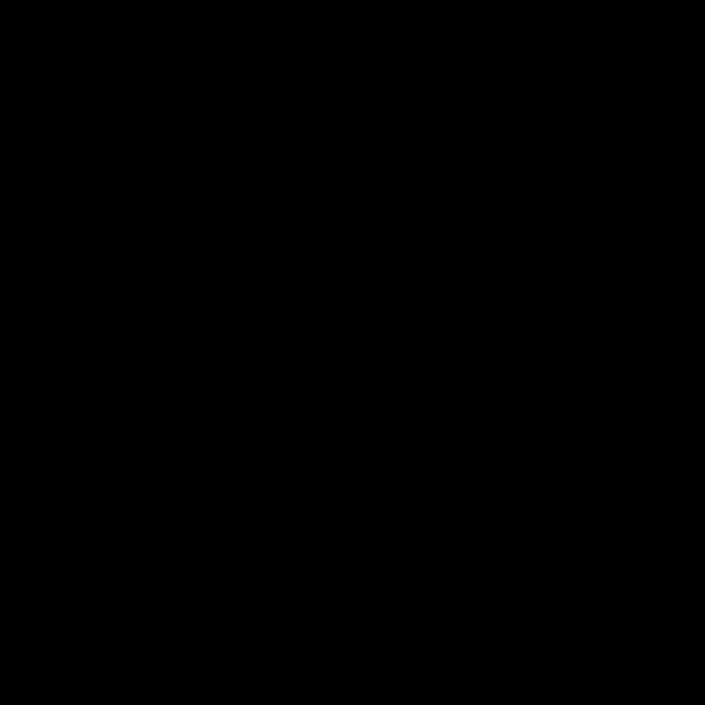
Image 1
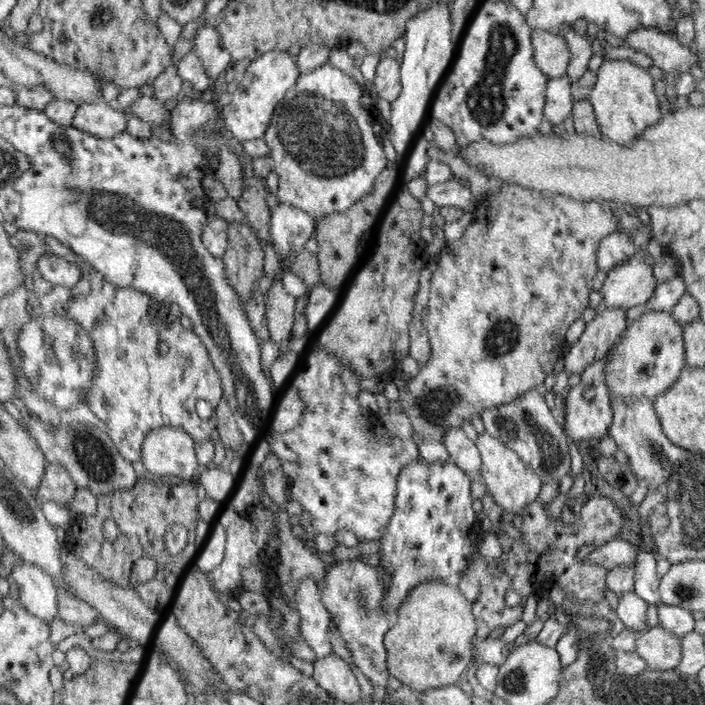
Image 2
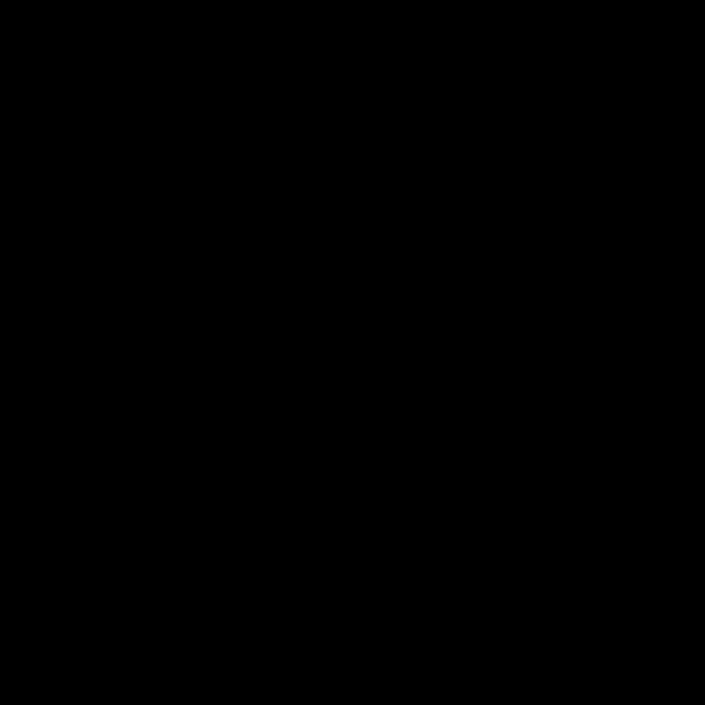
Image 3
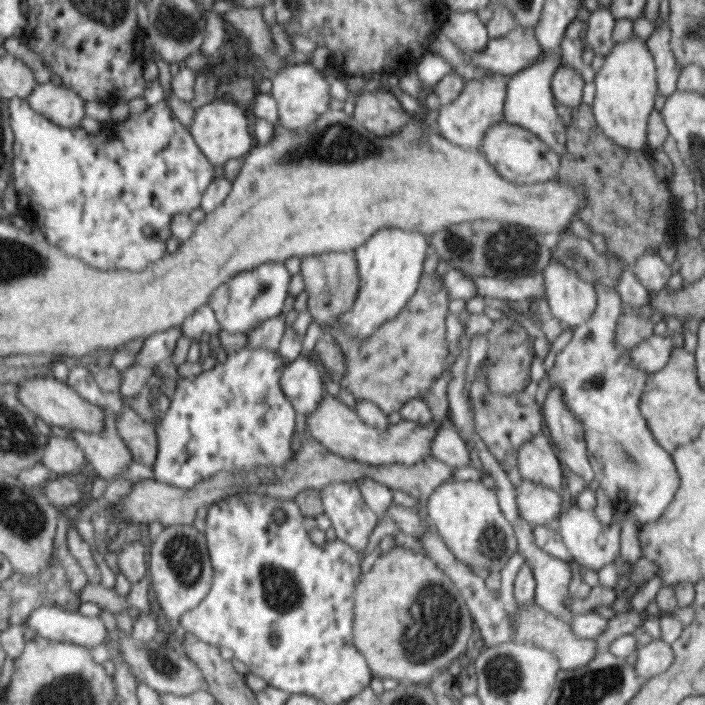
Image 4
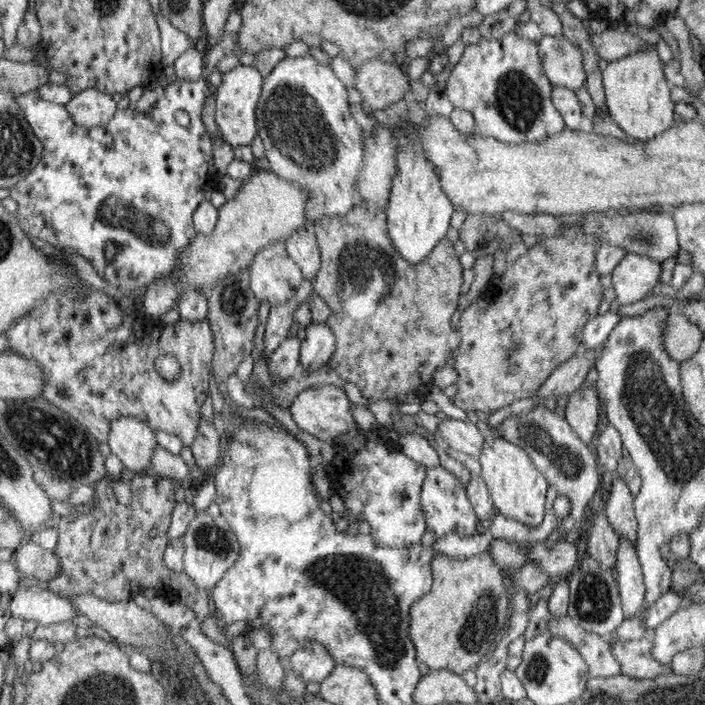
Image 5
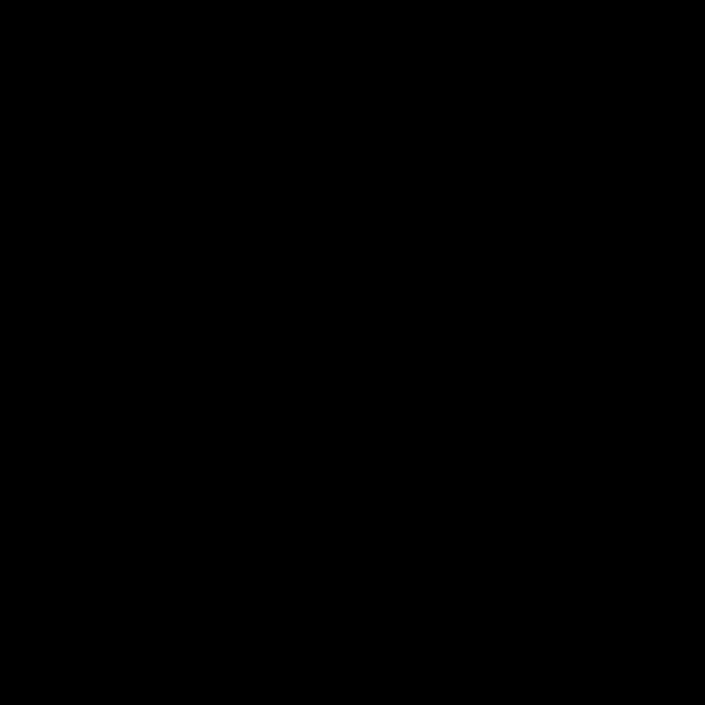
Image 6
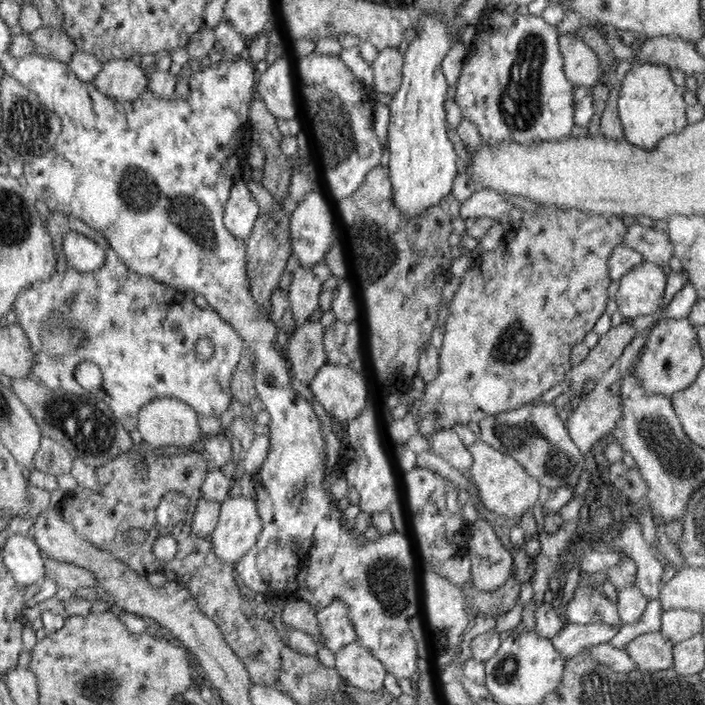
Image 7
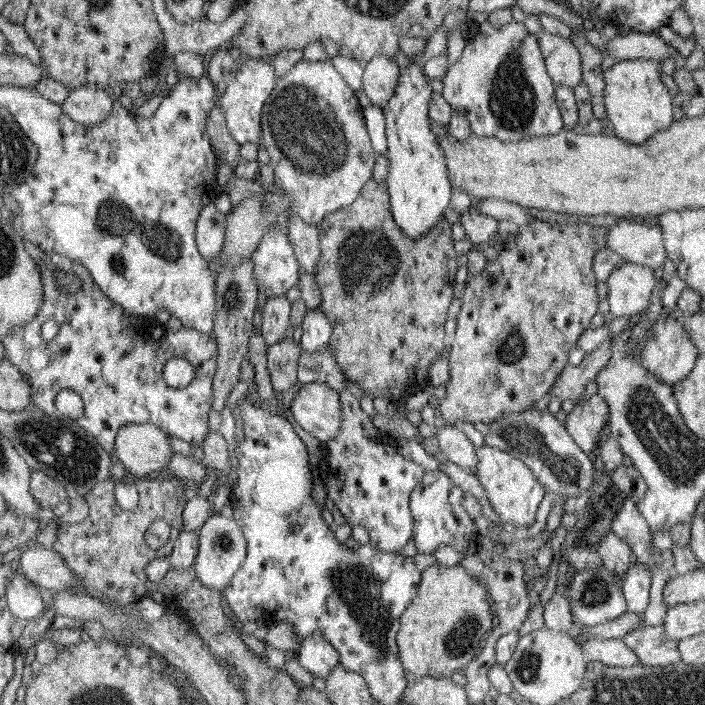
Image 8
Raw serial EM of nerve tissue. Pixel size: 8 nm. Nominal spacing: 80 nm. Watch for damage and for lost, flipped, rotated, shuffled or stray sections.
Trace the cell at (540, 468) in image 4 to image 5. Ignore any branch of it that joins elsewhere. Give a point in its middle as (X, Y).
(581, 412)

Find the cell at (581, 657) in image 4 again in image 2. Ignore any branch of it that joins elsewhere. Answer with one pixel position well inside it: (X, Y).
(662, 651)

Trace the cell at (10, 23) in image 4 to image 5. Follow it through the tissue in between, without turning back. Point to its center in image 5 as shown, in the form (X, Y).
(9, 2)

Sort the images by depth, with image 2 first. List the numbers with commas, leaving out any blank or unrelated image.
2, 7, 8, 5, 4

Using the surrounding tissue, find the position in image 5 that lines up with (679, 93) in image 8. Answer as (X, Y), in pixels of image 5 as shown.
(679, 92)

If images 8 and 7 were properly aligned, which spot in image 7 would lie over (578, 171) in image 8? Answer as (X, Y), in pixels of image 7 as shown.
(589, 172)

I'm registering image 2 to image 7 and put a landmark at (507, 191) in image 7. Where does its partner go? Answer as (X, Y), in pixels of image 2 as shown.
(481, 180)

